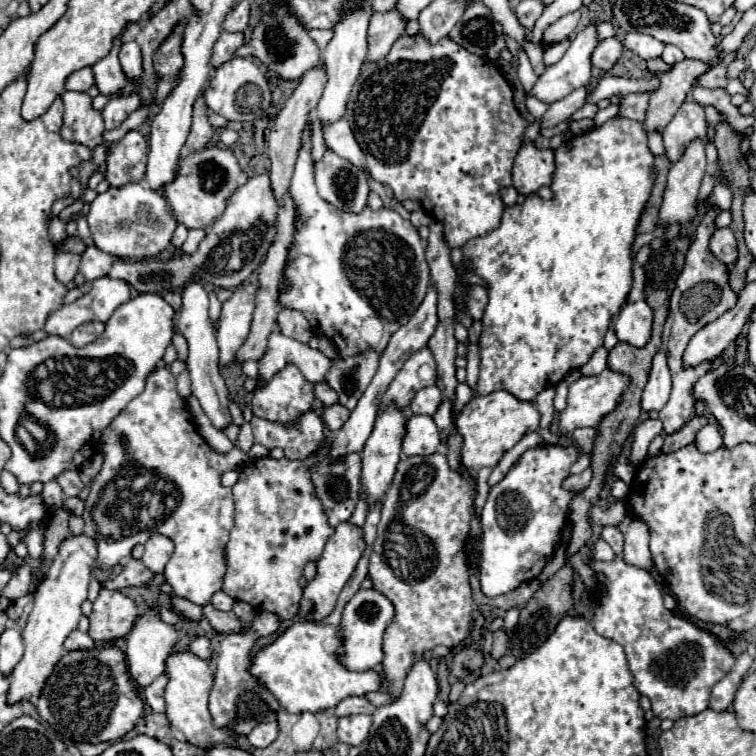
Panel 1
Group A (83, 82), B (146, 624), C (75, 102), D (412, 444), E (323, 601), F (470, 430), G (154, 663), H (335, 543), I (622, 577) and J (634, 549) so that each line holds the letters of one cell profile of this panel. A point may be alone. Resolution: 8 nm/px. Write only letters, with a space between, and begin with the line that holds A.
A
B G
C
D
E H
F
I
J

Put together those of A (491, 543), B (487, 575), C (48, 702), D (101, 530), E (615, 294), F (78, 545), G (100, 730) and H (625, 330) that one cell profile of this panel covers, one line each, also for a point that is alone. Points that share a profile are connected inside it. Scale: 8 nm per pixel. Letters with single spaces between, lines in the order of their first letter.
A B
C G
D
E
F
H

